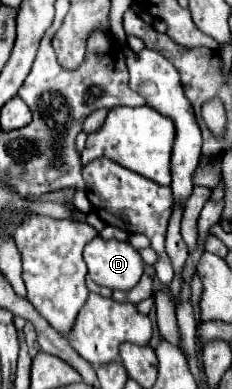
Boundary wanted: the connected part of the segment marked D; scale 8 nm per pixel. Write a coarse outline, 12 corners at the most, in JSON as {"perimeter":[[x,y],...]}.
{"perimeter":[[95,236],[83,252],[89,276],[131,290],[143,260],[129,242]]}

